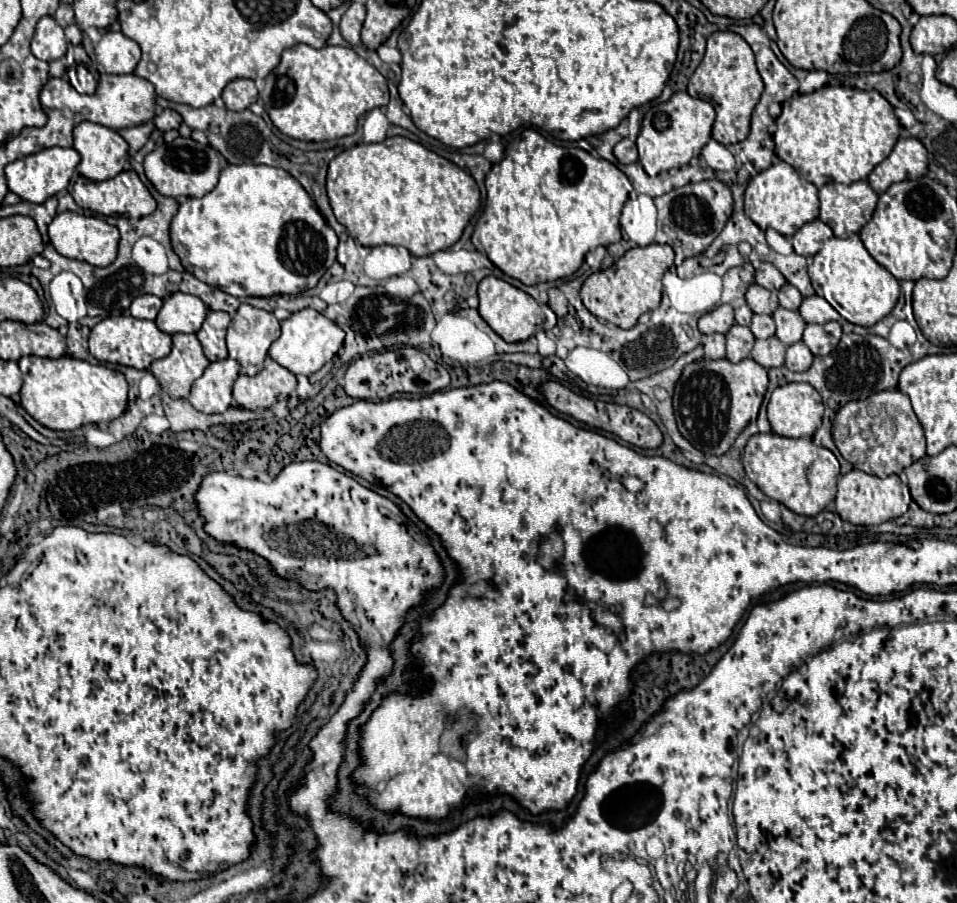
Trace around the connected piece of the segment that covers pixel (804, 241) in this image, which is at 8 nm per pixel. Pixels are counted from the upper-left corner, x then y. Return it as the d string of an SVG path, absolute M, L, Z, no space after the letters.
M814 220L814 222L808 222L804 224L794 236L792 236L792 242L794 242L794 252L800 254L800 256L814 256L824 240L832 238L832 230L830 226L826 226L824 222L820 220Z

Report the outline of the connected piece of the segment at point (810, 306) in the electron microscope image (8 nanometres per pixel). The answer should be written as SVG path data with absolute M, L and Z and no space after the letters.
M822 296L804 298L798 312L804 318L804 322L808 322L808 324L810 322L822 324L822 322L830 322L830 320L840 320L840 314Z

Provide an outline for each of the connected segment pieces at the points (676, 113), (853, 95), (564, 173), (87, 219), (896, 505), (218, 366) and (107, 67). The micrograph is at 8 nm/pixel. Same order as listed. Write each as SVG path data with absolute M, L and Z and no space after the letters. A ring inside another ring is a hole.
M676 92L672 98L658 108L654 108L642 122L642 130L638 134L638 152L640 152L640 162L644 170L650 176L656 176L658 172L668 172L670 168L680 168L688 164L692 158L700 156L700 150L712 136L712 124L714 124L716 112L714 106L708 100L702 98L692 98L688 92ZM656 114L666 114L668 116L668 128L666 130L656 130L654 128L654 116Z
M826 85L812 94L794 94L782 104L782 114L776 118L776 156L788 162L804 180L822 188L828 182L852 184L866 180L868 174L890 154L898 140L900 122L894 116L894 108L876 90L860 90L844 85Z
M524 128L506 146L502 162L494 164L486 176L486 204L471 237L474 247L484 253L504 274L526 286L552 282L572 276L584 262L584 256L598 248L614 244L620 234L620 212L630 194L630 180L612 162L594 158L582 148L564 148L552 144L540 132Z
M62 212L48 226L48 236L50 236L50 242L54 244L54 248L62 256L74 258L74 260L84 260L92 266L104 268L110 262L114 262L114 258L118 256L118 240L120 240L118 228L110 226L108 222L104 222L102 218L96 218L96 216L82 216L78 212Z
M850 470L848 474L840 476L838 480L838 494L834 500L835 511L842 520L853 525L870 526L879 525L888 520L894 520L908 511L912 497L907 485L900 482L896 474L886 476L884 480L862 470Z
M226 358L212 362L192 384L190 404L204 414L220 414L232 404L232 384L240 374L236 360Z
M108 32L96 44L100 74L130 74L140 60L140 46L122 32Z

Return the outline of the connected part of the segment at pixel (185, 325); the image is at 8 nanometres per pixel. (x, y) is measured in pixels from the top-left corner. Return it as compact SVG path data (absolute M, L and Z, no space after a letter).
M176 292L168 300L164 300L156 318L156 326L166 334L198 332L206 314L208 308L200 298Z

